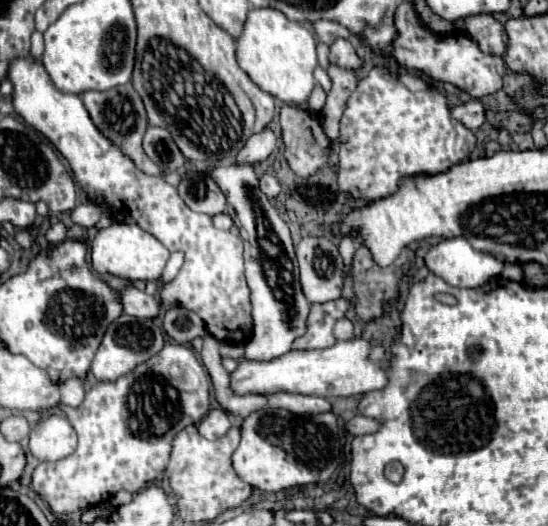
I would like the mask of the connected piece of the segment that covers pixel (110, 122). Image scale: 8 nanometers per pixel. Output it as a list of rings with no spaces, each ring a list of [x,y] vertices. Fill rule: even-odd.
[[[128,82],[128,84],[122,84],[118,88],[112,88],[112,90],[106,90],[106,92],[98,92],[98,90],[88,90],[82,94],[84,98],[84,106],[86,110],[90,112],[90,118],[94,120],[94,124],[98,126],[98,130],[102,130],[102,134],[106,138],[110,138],[126,156],[130,156],[134,160],[134,164],[146,172],[146,174],[152,174],[152,176],[160,176],[162,174],[162,168],[158,168],[158,164],[154,164],[146,152],[142,150],[142,136],[146,132],[146,126],[148,126],[148,116],[146,116],[146,110],[144,110],[144,104],[142,104],[142,98],[138,96],[138,92],[134,90],[134,86]]]

